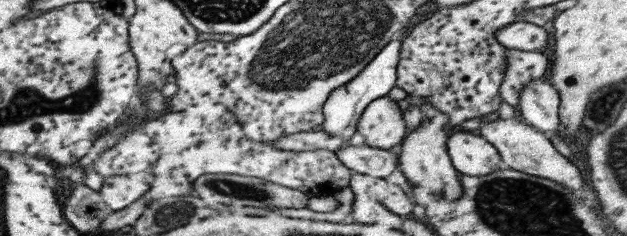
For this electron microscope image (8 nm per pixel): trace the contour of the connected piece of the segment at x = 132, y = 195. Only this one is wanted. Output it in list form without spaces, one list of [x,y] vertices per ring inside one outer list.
[[[111,176],[104,179],[102,188],[99,190],[102,200],[112,211],[119,211],[132,202],[136,202],[146,190],[138,186],[134,188],[134,178],[130,176]]]

